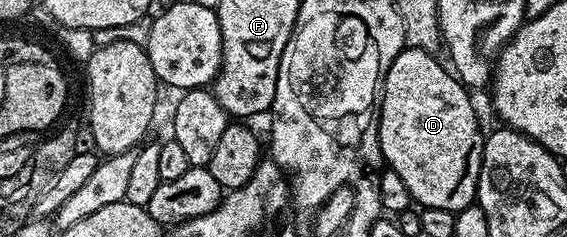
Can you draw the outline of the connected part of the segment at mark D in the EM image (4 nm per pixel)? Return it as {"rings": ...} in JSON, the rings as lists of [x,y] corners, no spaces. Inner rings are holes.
{"rings":[[[405,47],[390,58],[384,68],[383,82],[379,88],[377,132],[384,166],[399,173],[403,185],[407,185],[411,193],[413,203],[421,203],[422,208],[447,209],[456,213],[467,209],[476,200],[485,135],[481,131],[480,121],[477,120],[477,111],[469,100],[470,92],[437,57],[420,47]]]}

